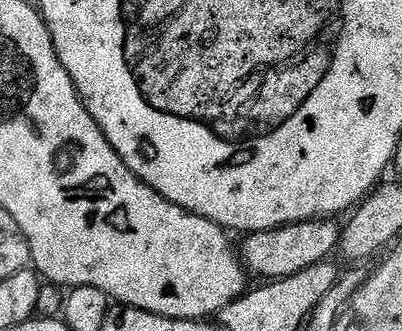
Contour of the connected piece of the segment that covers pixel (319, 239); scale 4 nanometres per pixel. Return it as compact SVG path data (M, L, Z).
M330 219L301 221L291 225L282 225L279 229L269 229L263 233L248 233L241 238L240 256L242 264L258 279L277 279L291 277L313 265L327 260L330 252L340 245L340 229Z

